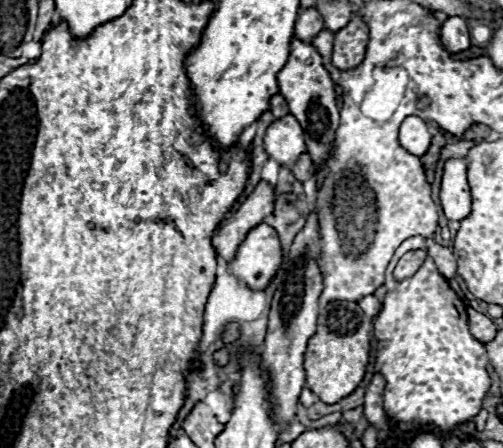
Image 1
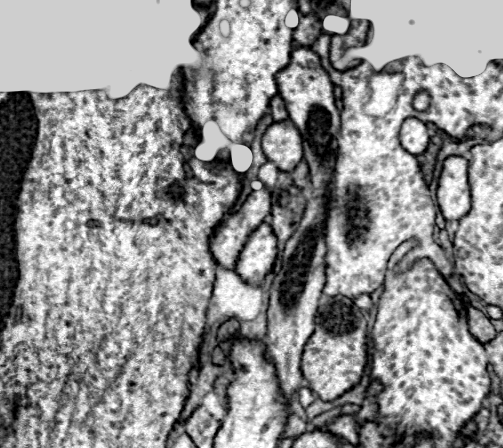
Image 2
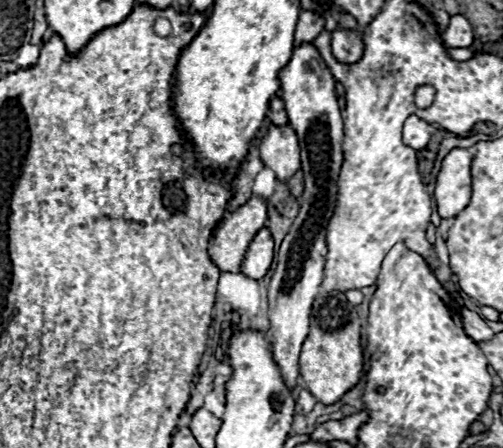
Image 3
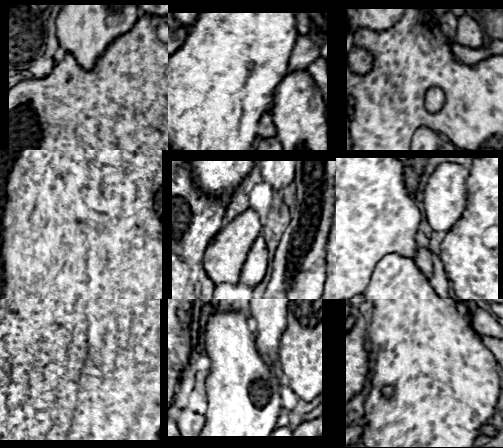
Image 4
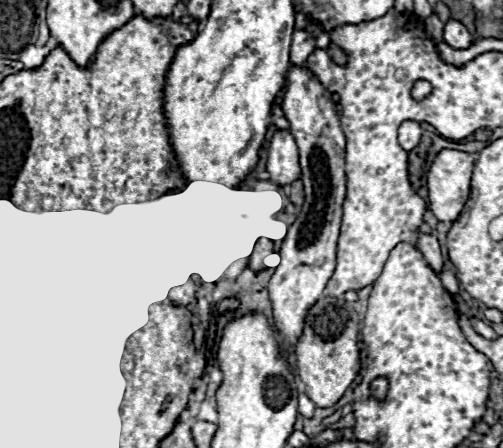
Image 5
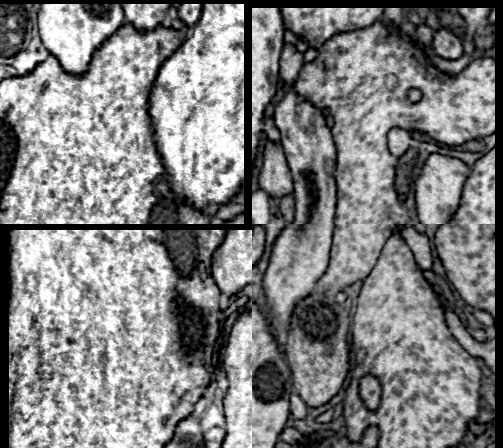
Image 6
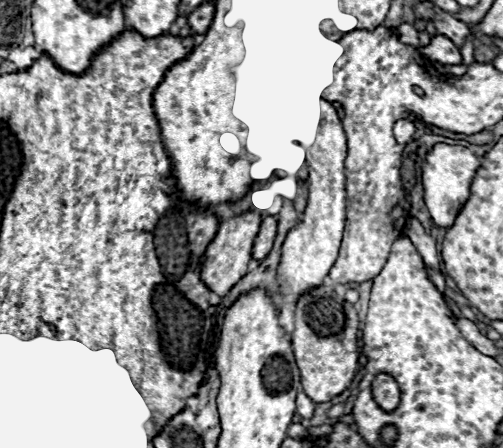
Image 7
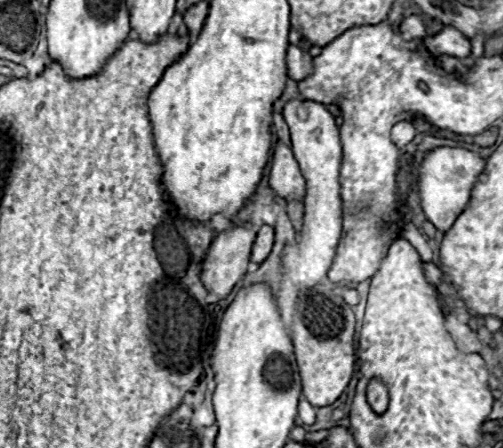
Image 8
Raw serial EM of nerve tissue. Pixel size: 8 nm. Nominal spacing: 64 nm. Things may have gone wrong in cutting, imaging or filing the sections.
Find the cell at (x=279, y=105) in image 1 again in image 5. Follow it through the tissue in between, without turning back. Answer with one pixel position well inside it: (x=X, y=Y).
(x=278, y=118)

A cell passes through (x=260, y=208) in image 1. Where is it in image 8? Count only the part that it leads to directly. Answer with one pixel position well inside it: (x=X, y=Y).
(x=229, y=258)

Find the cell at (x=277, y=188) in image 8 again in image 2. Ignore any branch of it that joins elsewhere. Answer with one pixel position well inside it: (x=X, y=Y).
(x=282, y=144)

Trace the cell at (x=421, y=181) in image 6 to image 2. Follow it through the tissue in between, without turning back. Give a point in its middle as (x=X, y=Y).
(x=454, y=197)

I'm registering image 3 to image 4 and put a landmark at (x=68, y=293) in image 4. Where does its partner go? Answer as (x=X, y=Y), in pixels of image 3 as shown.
(x=74, y=286)

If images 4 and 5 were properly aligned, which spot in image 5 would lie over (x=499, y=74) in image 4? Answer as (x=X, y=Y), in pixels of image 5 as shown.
(x=486, y=72)

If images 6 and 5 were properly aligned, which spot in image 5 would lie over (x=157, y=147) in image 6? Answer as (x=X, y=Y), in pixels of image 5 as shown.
(x=165, y=144)

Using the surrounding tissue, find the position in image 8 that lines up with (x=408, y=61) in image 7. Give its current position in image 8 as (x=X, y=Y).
(x=413, y=53)

